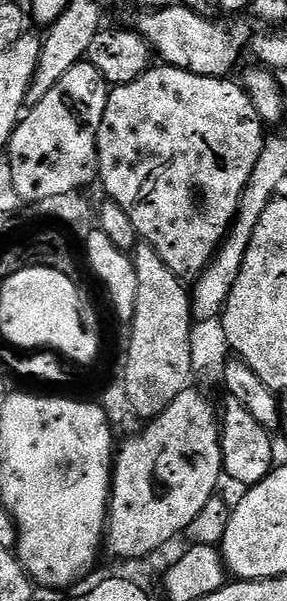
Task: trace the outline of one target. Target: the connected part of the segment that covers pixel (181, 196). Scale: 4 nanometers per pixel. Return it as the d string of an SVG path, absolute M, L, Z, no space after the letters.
M164 63L158 64L158 66L158 69L157 66L151 67L146 73L139 75L139 79L135 79L131 83L115 85L110 88L107 107L103 111L103 123L99 123L97 172L100 184L105 184L105 189L109 192L107 193L108 200L125 209L127 218L131 219L131 223L134 224L138 238L144 244L150 245L155 251L155 255L159 255L159 259L163 259L163 263L167 263L167 267L171 267L171 271L175 271L177 277L196 279L213 262L213 257L221 248L221 242L229 234L229 226L237 218L237 208L243 199L243 191L251 179L251 171L255 171L255 163L265 146L267 129L261 117L256 113L248 94L236 80L233 82L233 79L223 77L195 75Z

